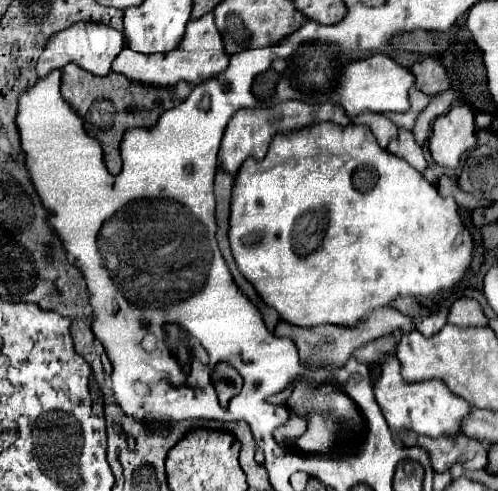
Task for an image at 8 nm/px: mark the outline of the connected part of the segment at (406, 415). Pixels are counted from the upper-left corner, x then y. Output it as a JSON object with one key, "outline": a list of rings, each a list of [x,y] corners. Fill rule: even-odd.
{"outline":[[[385,356],[385,360],[381,362],[381,378],[375,384],[375,398],[393,434],[411,430],[415,434],[429,438],[437,436],[457,438],[461,434],[461,422],[471,412],[471,406],[467,406],[463,398],[455,398],[455,394],[451,394],[447,386],[443,386],[443,382],[419,382],[419,384],[403,382],[399,374],[399,360],[395,356]]]}

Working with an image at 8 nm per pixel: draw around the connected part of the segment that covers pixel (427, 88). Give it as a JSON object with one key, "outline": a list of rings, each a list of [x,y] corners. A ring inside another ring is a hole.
{"outline":[[[425,56],[423,62],[419,62],[411,68],[411,72],[417,78],[415,86],[429,96],[437,96],[437,94],[449,90],[449,86],[451,86],[445,66],[433,56]]]}

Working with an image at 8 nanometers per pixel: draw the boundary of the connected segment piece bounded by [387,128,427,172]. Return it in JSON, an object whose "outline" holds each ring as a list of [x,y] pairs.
{"outline":[[[405,128],[399,130],[399,138],[395,138],[395,142],[389,142],[387,150],[403,160],[407,160],[417,172],[423,172],[427,168],[427,160],[423,154],[423,148],[415,142],[413,134]]]}

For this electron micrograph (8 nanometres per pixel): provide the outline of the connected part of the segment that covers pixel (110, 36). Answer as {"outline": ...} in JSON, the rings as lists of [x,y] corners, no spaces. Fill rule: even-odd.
{"outline":[[[77,22],[51,36],[37,62],[37,74],[39,78],[45,78],[49,72],[61,70],[65,64],[75,62],[77,66],[95,76],[107,76],[107,72],[111,70],[111,62],[121,50],[123,50],[123,32],[101,22]]]}

